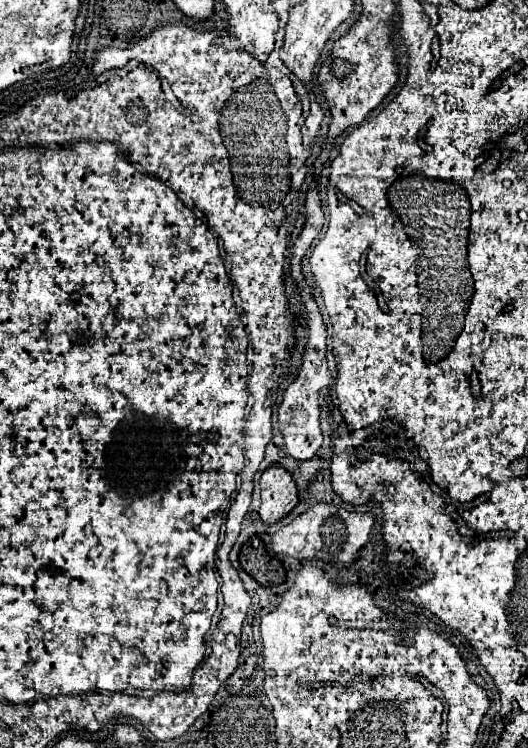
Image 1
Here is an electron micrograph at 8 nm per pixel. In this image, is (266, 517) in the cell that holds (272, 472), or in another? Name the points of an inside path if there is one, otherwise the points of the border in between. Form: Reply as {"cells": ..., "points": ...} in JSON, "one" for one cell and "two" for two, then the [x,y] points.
{"cells":"one","points":[[273,483],[277,502],[266,512]]}

